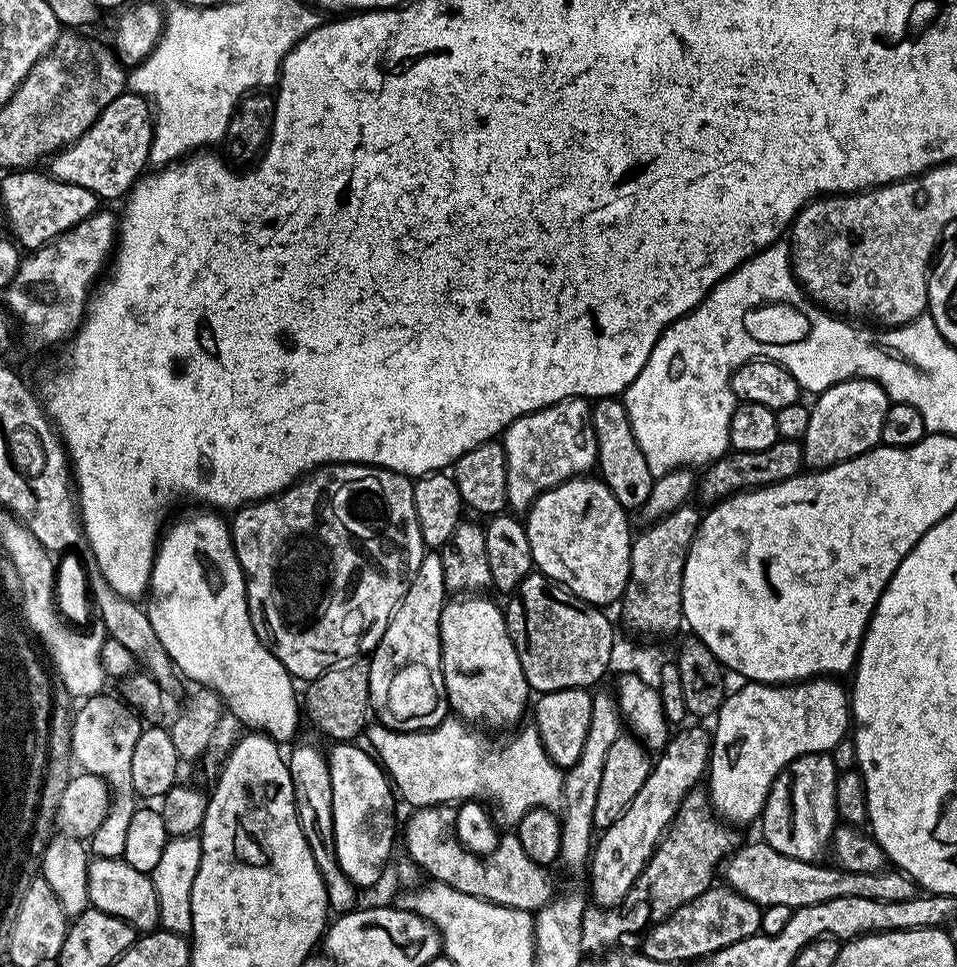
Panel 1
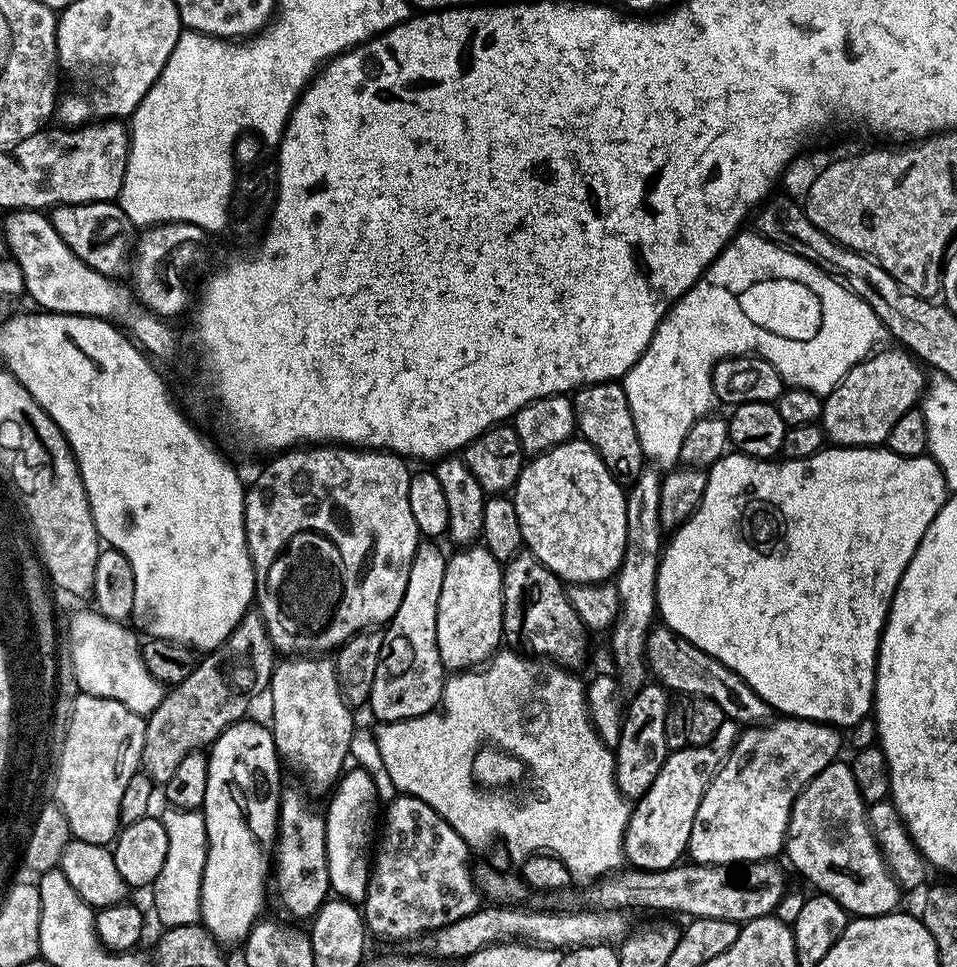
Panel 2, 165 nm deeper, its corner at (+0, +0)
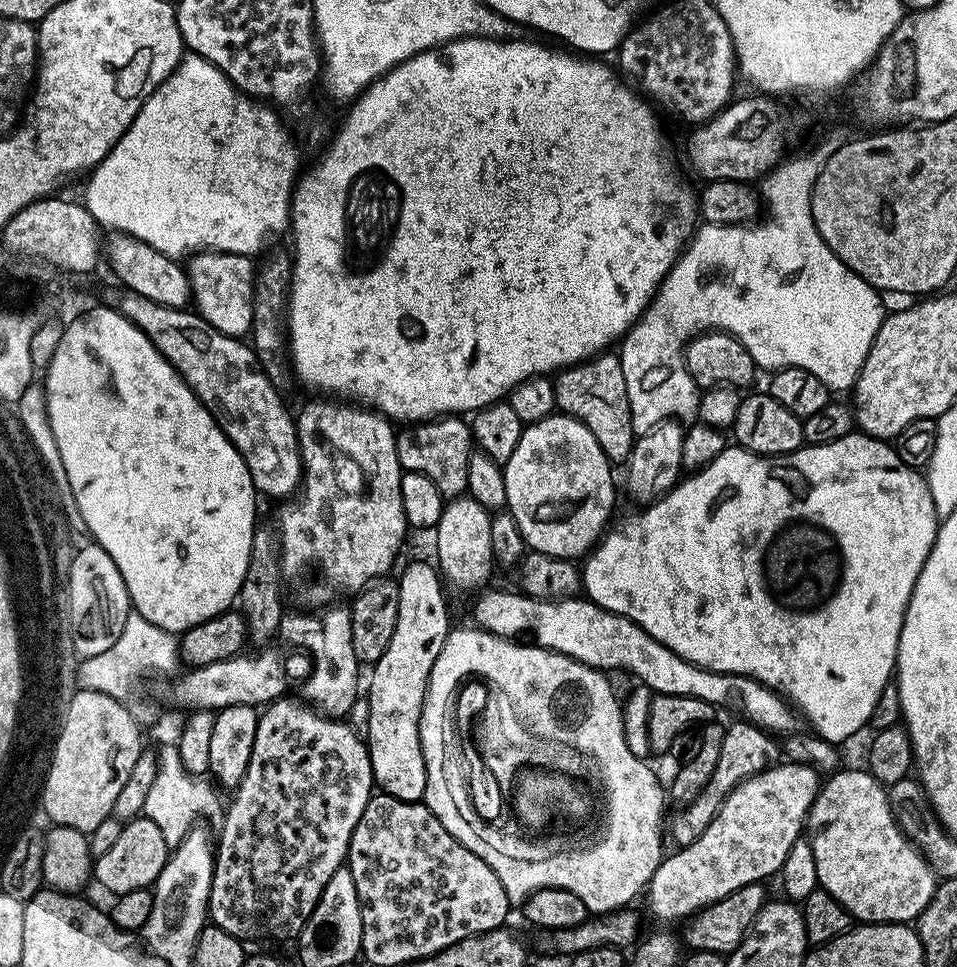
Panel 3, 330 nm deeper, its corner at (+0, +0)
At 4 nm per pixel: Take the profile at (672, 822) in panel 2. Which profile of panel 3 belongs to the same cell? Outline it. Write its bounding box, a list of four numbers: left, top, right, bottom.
[672,718,781,846]

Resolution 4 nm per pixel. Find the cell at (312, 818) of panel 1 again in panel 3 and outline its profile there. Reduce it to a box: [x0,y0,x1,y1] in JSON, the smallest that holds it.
[278,606,362,718]

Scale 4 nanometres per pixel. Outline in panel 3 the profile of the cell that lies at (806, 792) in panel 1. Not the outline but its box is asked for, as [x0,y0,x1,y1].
[806,768,936,924]

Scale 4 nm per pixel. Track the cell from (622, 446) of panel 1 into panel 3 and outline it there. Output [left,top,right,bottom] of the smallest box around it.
[554,350,638,466]

